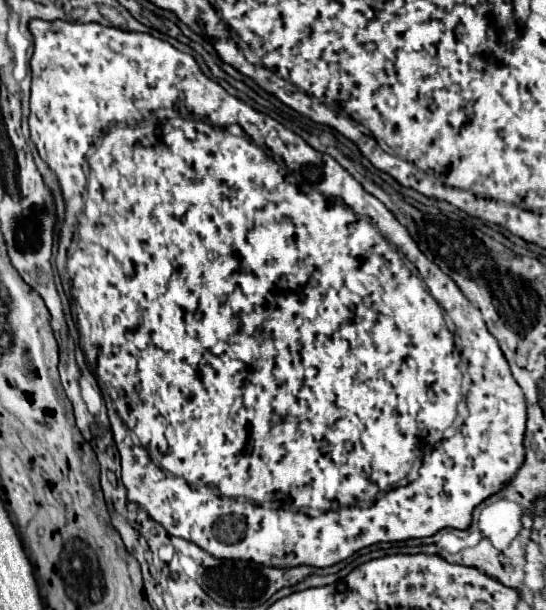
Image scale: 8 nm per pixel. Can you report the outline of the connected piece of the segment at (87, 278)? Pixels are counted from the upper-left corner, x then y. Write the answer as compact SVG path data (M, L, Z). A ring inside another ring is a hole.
M31 20L29 22L29 30L33 34L33 58L31 58L31 72L33 72L33 84L31 84L31 114L28 117L29 128L31 128L31 140L35 142L37 150L39 150L39 156L49 164L49 168L57 174L59 178L59 183L62 191L62 195L66 204L64 223L65 228L71 230L73 226L73 232L77 232L77 250L69 256L67 260L67 272L69 272L70 282L64 283L63 286L71 286L71 292L65 292L70 305L71 314L75 322L76 328L78 330L79 339L78 344L85 354L86 361L89 362L89 366L95 370L94 374L97 379L98 385L102 392L103 398L105 400L105 405L107 408L107 415L110 423L110 428L112 429L113 436L115 436L115 444L119 448L119 454L121 454L121 466L123 466L123 484L127 488L127 498L139 506L143 506L147 510L147 514L159 522L171 536L179 536L179 538L185 538L185 540L191 540L195 542L199 548L203 548L205 552L209 552L211 556L215 558L225 558L225 560L253 560L257 564L265 564L265 566L275 566L275 568L293 568L293 566L301 566L301 564L307 564L307 566L315 566L315 568L325 568L325 566L333 566L345 558L349 558L353 552L365 548L365 546L371 546L371 544L377 544L377 542L401 542L401 540L409 540L409 538L427 538L427 536L433 536L437 534L439 530L443 528L457 528L457 530L467 530L469 524L471 524L471 514L475 510L475 506L479 506L483 500L487 500L491 494L495 494L499 488L501 488L501 482L505 482L505 478L513 478L513 474L519 470L521 462L523 462L523 434L525 434L525 398L523 398L523 392L521 388L517 386L517 382L513 380L511 372L509 372L509 366L505 362L505 356L497 344L497 340L489 334L483 318L481 318L481 312L463 296L463 292L457 288L457 284L441 272L439 266L435 266L433 262L429 262L423 252L413 244L409 242L411 236L409 232L405 230L405 226L401 226L395 216L371 194L367 194L363 190L363 186L343 168L339 166L329 154L327 154L327 160L321 152L313 150L301 136L297 136L295 132L287 130L283 124L279 124L277 120L269 118L267 114L261 114L253 108L249 108L245 102L232 96L223 90L217 82L209 80L201 68L197 66L195 58L173 48L169 42L165 40L159 40L159 38L153 38L151 34L141 34L141 32L125 32L125 30L119 30L119 28L107 28L107 26L101 26L101 24L81 24L81 22L65 22L65 20L53 20L53 22L45 22L45 20ZM155 110L177 110L181 114L189 114L191 120L183 120L183 118L175 118L175 120L165 120L157 126L139 126L141 122L149 120L153 116ZM231 124L239 124L241 130L245 132L245 136L231 136L225 132L225 126L231 126ZM397 252L403 252L405 258L415 266L417 274L413 270L409 270L403 262L403 258L397 254ZM445 316L451 318L451 322L455 324L453 332L449 332L447 328L447 322L445 322ZM459 362L460 370L462 372L462 367L467 367L467 371L463 371L464 376L469 376L473 380L469 392L464 394L465 404L469 408L469 416L465 418L465 422L461 424L461 428L457 428L455 436L451 438L444 439L441 438L443 430L447 426L451 426L453 418L455 418L455 404L461 402L461 372L459 372ZM121 424L125 424L125 428L129 428L129 432L121 432ZM131 432L139 438L139 446L133 442L131 438ZM423 454L423 462L421 462L421 468L419 468L419 478L409 482L407 486L397 486L393 490L389 490L385 496L377 498L377 494L381 490L387 490L387 486L395 486L401 478L405 478L411 470L411 464L417 456Z

